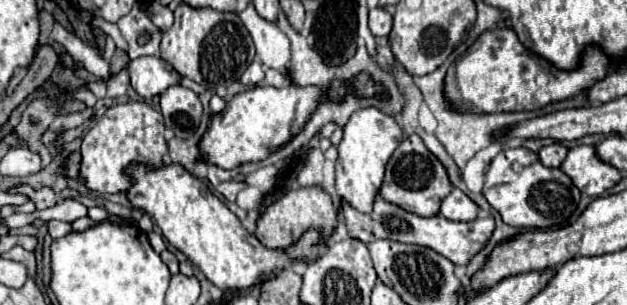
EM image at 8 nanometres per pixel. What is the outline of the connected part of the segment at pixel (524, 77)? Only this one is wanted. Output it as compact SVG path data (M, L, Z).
M495 27L479 35L479 39L449 67L445 75L443 95L451 109L459 113L501 113L501 111L535 111L553 101L575 97L581 89L589 89L593 81L605 77L609 59L597 47L585 49L579 69L561 71L549 61L529 51L509 27Z

